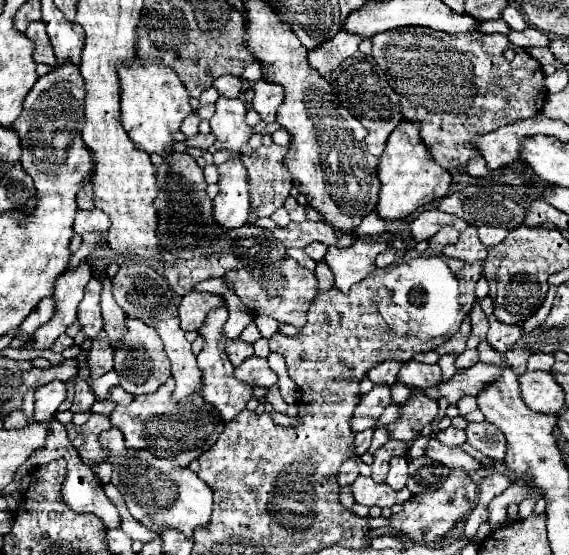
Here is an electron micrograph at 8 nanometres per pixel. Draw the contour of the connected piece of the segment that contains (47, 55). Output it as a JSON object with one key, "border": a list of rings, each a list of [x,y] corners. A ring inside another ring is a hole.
{"border":[[[33,30],[33,32],[35,32],[35,34],[33,34],[33,40],[37,40],[37,42],[35,42],[35,52],[33,52],[35,62],[55,66],[55,64],[57,64],[57,58],[55,58],[53,48],[51,48],[51,44],[49,44],[49,36],[47,36],[47,32],[45,32],[45,30],[43,30],[43,32]]]}

